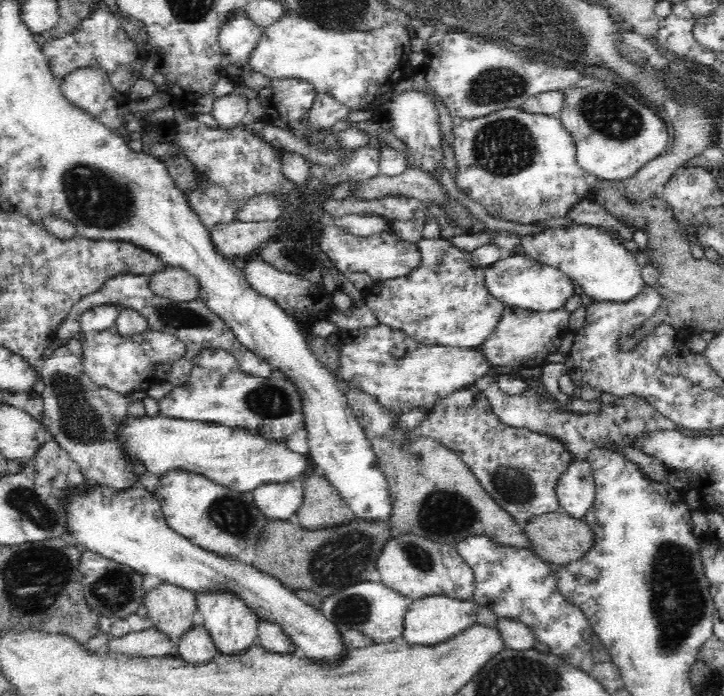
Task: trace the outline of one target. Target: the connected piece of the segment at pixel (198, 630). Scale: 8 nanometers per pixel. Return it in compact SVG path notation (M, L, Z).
M199 617L184 631L177 642L179 656L184 656L186 660L200 661L221 654L218 645L214 643L214 637Z

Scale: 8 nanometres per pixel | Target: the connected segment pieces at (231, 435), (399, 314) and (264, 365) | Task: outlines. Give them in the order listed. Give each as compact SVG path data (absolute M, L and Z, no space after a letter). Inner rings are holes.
M162 414L141 419L130 416L121 428L121 436L125 436L133 462L143 471L159 477L170 468L186 468L238 492L252 491L263 484L287 483L315 470L308 453L294 452L284 438L262 436L247 428L202 420L184 420Z
M426 238L418 242L422 253L418 268L398 278L376 280L371 287L361 291L364 301L380 324L402 331L414 342L426 346L480 348L486 336L494 330L506 304L490 294L485 283L485 267L474 264L471 252L454 247L449 240Z
M122 273L121 275L113 276L112 279L108 279L99 291L85 296L78 308L72 308L66 320L63 320L58 327L53 339L57 338L64 343L73 337L81 338L81 311L90 308L91 305L102 304L103 301L110 300L121 304L124 308L131 306L136 310L141 310L148 319L151 328L174 333L180 340L186 343L186 354L182 359L172 363L170 372L166 376L164 376L164 368L160 368L158 375L155 375L158 381L168 380L174 386L186 384L194 369L197 356L202 351L208 349L222 349L229 352L235 358L235 363L238 364L239 368L251 376L270 377L275 372L273 365L266 359L258 356L258 353L252 352L245 344L242 344L242 341L236 336L230 325L226 324L226 321L222 320L213 310L210 310L202 299L196 297L194 300L180 301L158 296L150 290L147 275Z

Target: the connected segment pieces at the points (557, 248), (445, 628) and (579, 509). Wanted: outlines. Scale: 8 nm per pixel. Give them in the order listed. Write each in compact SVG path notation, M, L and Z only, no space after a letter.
M587 225L558 226L538 235L526 236L522 252L542 264L560 268L583 288L585 301L607 300L625 303L645 289L641 266L624 245L608 233Z
M432 593L412 600L404 622L402 641L409 644L434 645L447 640L462 628L476 622L478 605L473 600L462 600L446 593Z
M587 459L572 461L558 479L557 495L565 512L585 518L597 495L592 465Z

